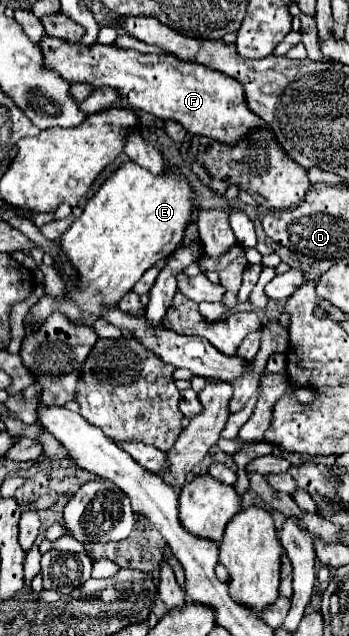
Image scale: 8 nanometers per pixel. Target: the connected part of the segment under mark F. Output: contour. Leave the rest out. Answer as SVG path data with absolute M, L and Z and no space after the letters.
M43 36L39 50L45 58L43 64L59 72L59 76L69 84L89 84L95 90L103 86L115 88L131 108L155 114L161 120L175 120L189 134L201 134L223 144L235 144L239 138L247 136L249 128L265 124L247 108L243 88L237 80L195 62L183 62L167 54L141 54L137 50L103 44L69 44L51 36Z

